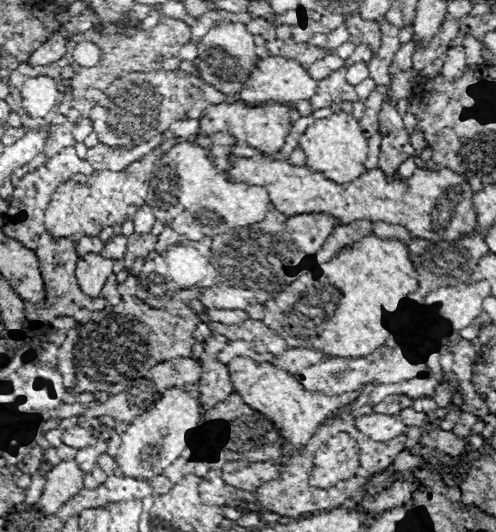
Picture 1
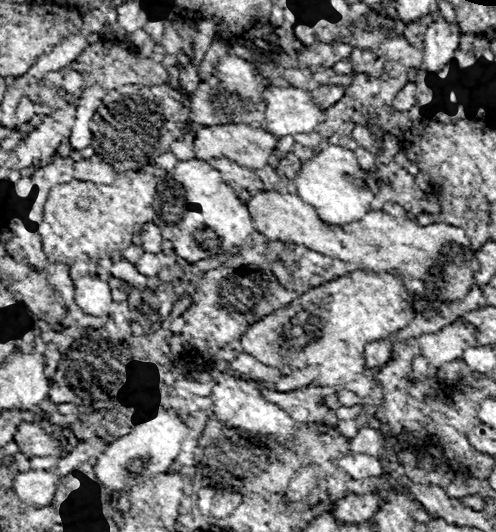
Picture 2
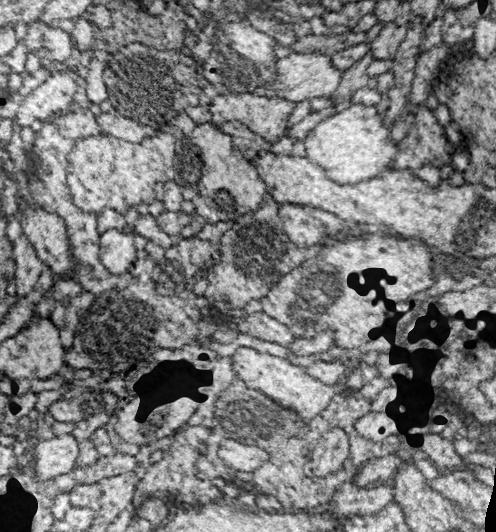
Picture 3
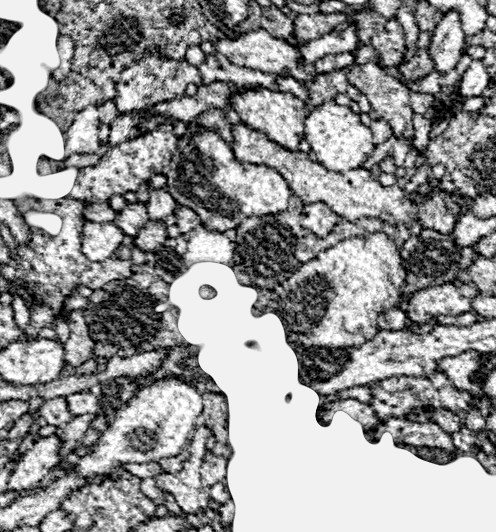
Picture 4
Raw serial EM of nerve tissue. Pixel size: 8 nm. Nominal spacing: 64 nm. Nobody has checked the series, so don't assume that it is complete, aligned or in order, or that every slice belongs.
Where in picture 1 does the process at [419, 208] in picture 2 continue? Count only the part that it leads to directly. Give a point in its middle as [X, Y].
[397, 145]

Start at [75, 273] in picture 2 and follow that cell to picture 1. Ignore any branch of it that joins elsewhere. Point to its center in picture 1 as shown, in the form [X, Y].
[85, 246]

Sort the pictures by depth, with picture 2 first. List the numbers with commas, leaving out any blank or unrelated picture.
2, 3, 1, 4

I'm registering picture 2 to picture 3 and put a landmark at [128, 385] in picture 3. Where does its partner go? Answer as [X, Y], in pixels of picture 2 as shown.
[109, 424]

